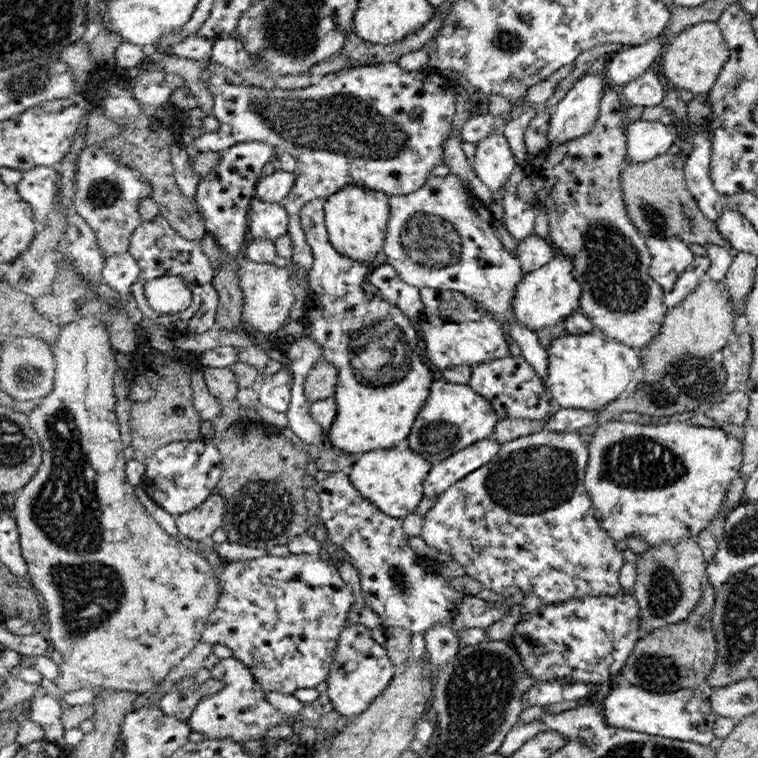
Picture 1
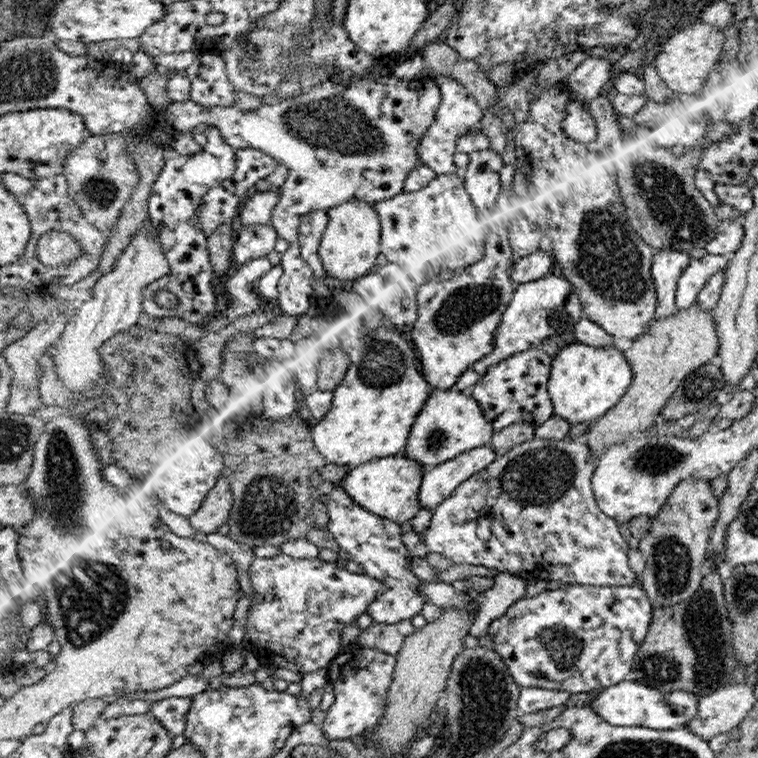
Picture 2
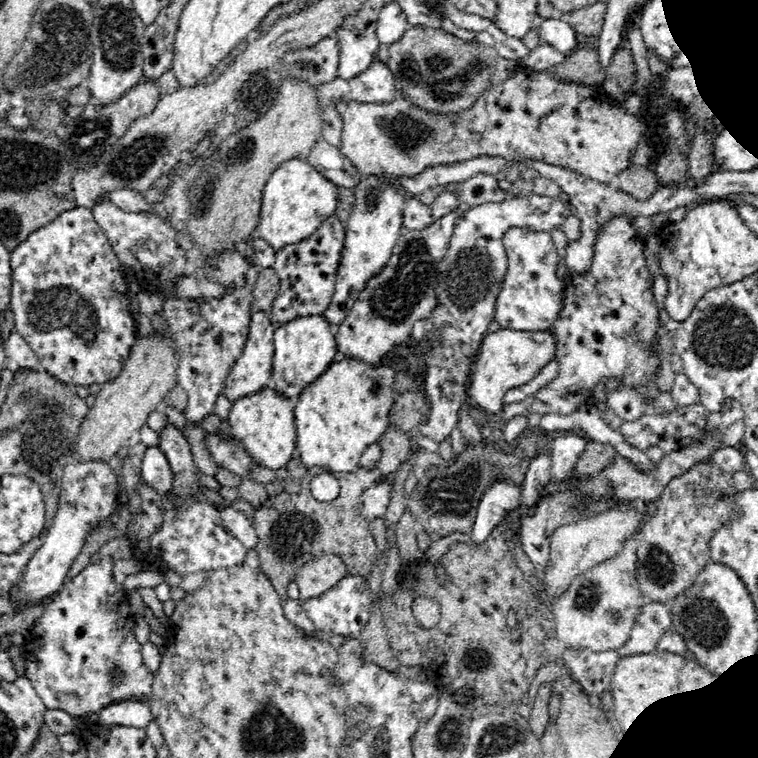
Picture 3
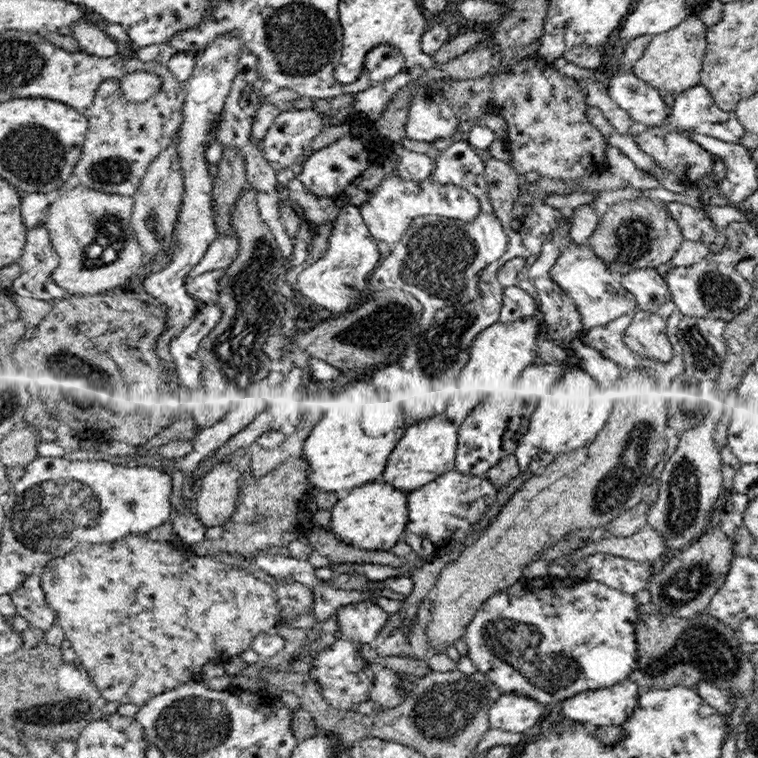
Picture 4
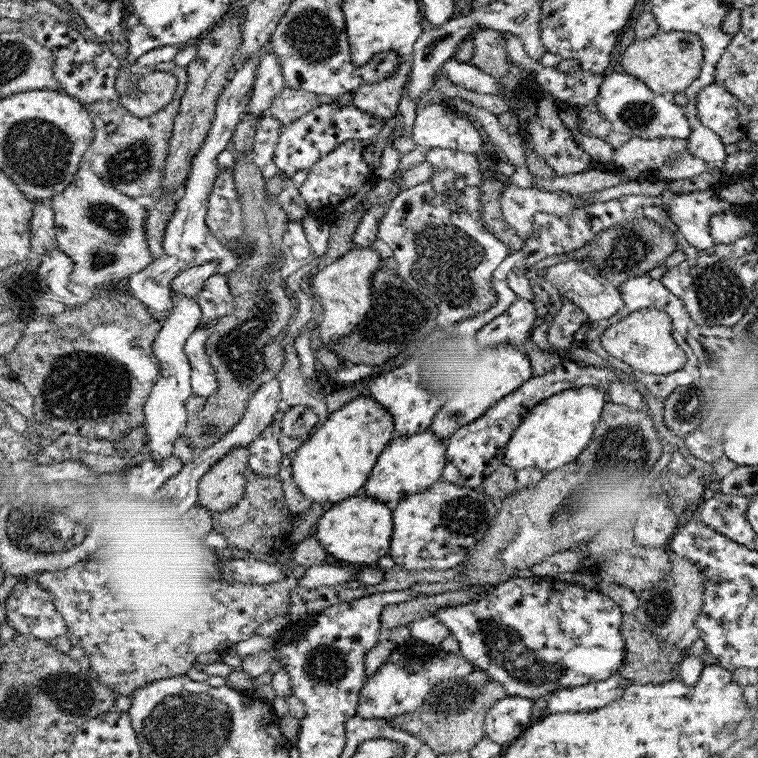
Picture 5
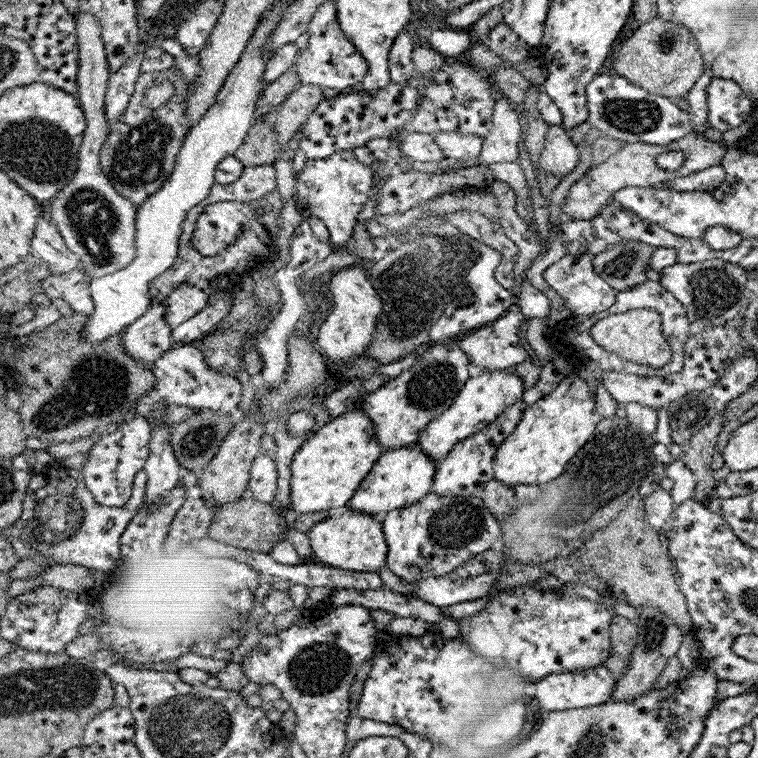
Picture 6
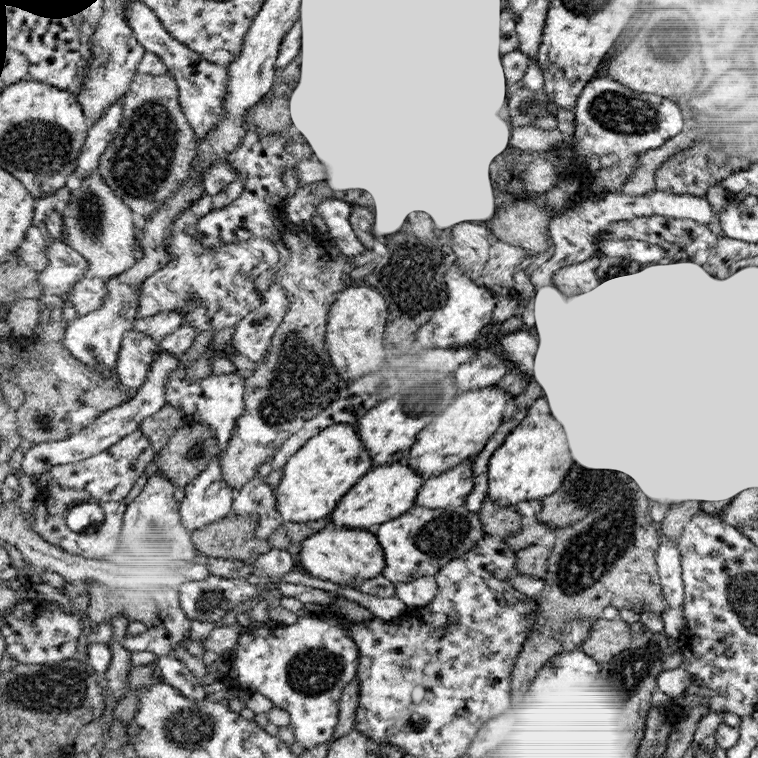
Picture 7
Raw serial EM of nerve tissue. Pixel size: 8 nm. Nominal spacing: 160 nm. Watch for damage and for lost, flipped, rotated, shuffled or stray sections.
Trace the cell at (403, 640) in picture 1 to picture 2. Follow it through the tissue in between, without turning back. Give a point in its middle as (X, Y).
(389, 638)

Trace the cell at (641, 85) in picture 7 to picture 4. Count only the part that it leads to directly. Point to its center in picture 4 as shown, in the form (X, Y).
(674, 63)

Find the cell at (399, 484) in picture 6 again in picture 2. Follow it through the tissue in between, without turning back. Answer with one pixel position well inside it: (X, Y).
(453, 423)

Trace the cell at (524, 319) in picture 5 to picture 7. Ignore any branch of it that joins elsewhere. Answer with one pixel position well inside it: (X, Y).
(486, 370)

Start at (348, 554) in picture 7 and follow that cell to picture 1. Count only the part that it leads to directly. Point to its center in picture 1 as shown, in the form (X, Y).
(393, 480)

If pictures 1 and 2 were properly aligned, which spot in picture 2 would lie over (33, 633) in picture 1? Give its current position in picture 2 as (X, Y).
(38, 629)

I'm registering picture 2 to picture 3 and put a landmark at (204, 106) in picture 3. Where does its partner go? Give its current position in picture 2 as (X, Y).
(700, 447)

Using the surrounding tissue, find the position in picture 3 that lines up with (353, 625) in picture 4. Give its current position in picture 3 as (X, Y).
(157, 492)

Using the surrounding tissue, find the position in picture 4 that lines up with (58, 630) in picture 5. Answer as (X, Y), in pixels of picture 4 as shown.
(63, 630)

